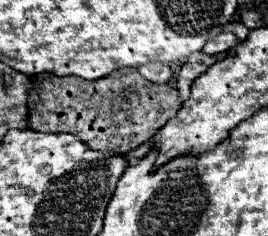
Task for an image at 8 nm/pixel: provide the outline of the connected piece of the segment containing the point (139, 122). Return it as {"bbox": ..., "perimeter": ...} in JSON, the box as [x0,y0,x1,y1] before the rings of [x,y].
{"bbox":[28,68,182,154],"perimeter":[[[134,68],[108,74],[102,80],[60,78],[38,74],[32,78],[28,96],[28,122],[36,132],[72,132],[92,150],[126,154],[150,140],[182,106],[178,90],[164,84],[152,84]]]}

